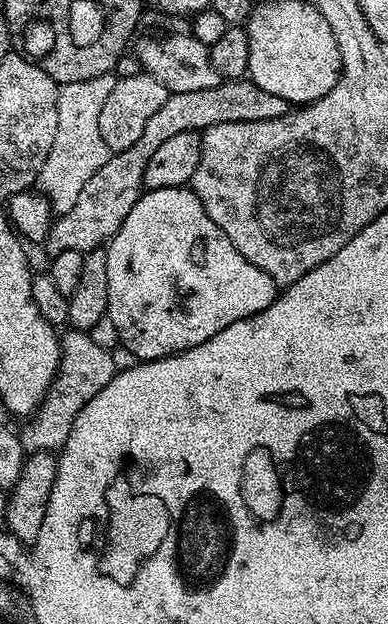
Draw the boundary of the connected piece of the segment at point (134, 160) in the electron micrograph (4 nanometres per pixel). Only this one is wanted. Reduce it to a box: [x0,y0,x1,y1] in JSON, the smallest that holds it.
[44,78,289,255]

